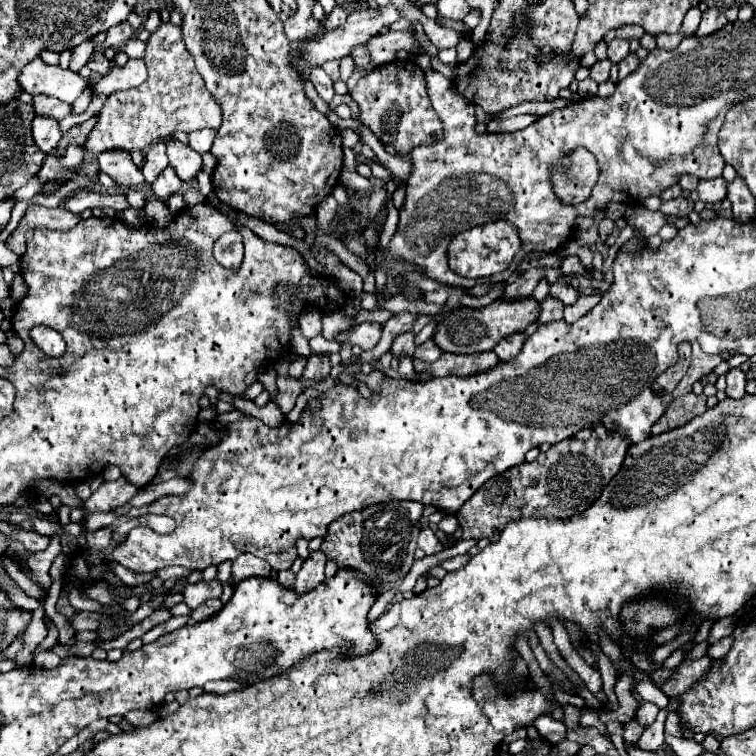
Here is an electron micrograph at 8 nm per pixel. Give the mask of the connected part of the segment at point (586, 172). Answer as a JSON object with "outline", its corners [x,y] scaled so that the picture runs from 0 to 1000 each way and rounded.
{"outline":[[[765,194],[730,221],[730,247],[743,269],[770,269],[780,261],[791,231],[794,224],[786,205]]]}

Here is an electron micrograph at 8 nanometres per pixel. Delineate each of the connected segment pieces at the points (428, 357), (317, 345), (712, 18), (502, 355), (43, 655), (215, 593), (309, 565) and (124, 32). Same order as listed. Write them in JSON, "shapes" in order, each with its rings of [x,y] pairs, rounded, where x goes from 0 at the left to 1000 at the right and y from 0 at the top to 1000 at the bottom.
{"shapes":[[[[566,448],[556,459],[550,459],[550,464],[548,464],[545,472],[548,475],[556,475],[556,478],[563,478],[563,480],[574,480],[582,470],[585,470],[585,464],[571,454],[571,448]]],[[[425,442],[409,450],[410,460],[417,466],[448,467],[451,463],[450,452],[431,450]]],[[[934,12],[934,15],[929,17],[929,28],[926,28],[926,33],[923,33],[923,38],[921,38],[918,46],[934,49],[934,46],[955,38],[960,30],[963,30],[960,22],[958,22],[950,12]]],[[[693,440],[672,443],[669,448],[664,448],[664,451],[659,454],[659,459],[653,462],[653,467],[659,470],[659,475],[661,475],[661,478],[672,478],[672,475],[677,475],[677,470],[688,467],[693,448],[696,448],[696,443],[693,443]]],[[[53,861],[45,869],[45,880],[56,885],[71,885],[79,877],[79,869],[71,866],[71,861]]],[[[283,766],[280,771],[259,771],[243,776],[243,798],[257,808],[262,800],[267,800],[272,792],[288,792],[294,787],[294,774]]],[[[413,729],[410,737],[402,742],[397,758],[392,761],[392,774],[389,782],[394,784],[407,784],[415,776],[421,776],[429,769],[429,750],[431,750],[431,737],[426,729]]],[[[169,28],[156,30],[156,33],[151,33],[151,36],[143,38],[143,44],[140,44],[140,54],[138,54],[135,65],[138,65],[138,62],[159,65],[172,49],[177,49],[177,38],[175,38],[175,33],[172,33]]]]}

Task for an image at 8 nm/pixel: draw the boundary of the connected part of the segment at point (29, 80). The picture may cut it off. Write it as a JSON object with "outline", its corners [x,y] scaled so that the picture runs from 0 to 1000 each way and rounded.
{"outline":[[[53,75],[34,86],[24,110],[29,120],[42,126],[66,126],[85,136],[98,136],[98,131],[119,112],[116,104],[108,104],[90,91],[79,91],[77,86],[61,86]]]}

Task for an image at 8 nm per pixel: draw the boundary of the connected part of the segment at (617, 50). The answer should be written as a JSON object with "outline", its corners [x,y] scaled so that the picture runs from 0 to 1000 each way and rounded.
{"outline":[[[812,52],[804,57],[804,78],[810,83],[820,83],[831,73],[831,54],[828,52]]]}

